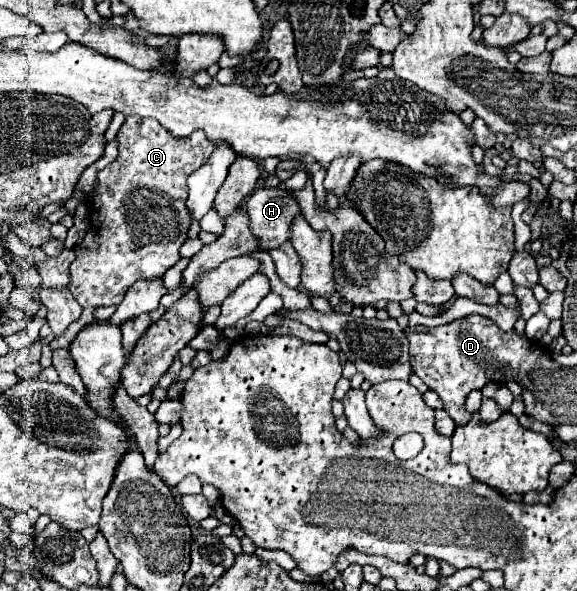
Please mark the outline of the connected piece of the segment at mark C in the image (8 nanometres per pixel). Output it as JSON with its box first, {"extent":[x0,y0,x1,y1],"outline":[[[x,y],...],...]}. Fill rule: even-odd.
{"extent":[70,116,214,308],"outline":[[[126,116],[124,124],[118,130],[118,158],[96,174],[94,196],[88,196],[90,204],[90,228],[82,242],[74,246],[76,260],[70,264],[70,292],[82,308],[100,308],[100,306],[118,306],[126,290],[138,278],[164,276],[172,264],[180,260],[180,246],[186,242],[192,216],[186,208],[186,180],[188,176],[206,164],[210,152],[214,150],[212,142],[194,132],[182,140],[170,136],[156,120],[142,120],[140,116]],[[138,122],[150,122],[140,128]]]}

